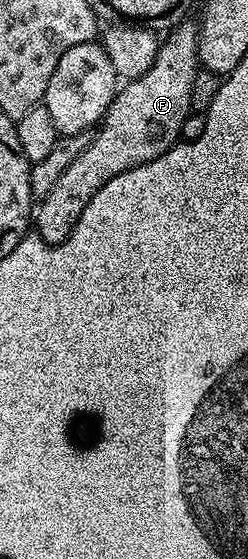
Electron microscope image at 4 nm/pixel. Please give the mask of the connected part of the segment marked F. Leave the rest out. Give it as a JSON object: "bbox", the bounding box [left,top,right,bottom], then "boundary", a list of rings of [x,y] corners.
{"bbox":[33,24,201,244],"boundary":[[[180,24],[174,27],[168,33],[171,35],[167,39],[165,37],[162,39],[149,72],[145,72],[139,78],[130,79],[126,84],[118,87],[115,99],[103,113],[103,120],[94,131],[91,144],[85,148],[85,152],[81,152],[81,156],[77,156],[77,160],[73,160],[73,164],[69,164],[69,168],[65,168],[65,172],[61,172],[61,177],[57,179],[57,184],[53,184],[49,196],[42,198],[34,207],[33,230],[40,238],[52,244],[63,242],[69,236],[69,232],[73,232],[81,212],[87,207],[88,200],[101,187],[109,184],[113,176],[129,168],[137,168],[149,160],[157,160],[157,156],[164,154],[182,135],[187,115],[193,110],[191,93],[195,90],[195,69],[198,71],[201,66],[196,27],[187,25]]]}

